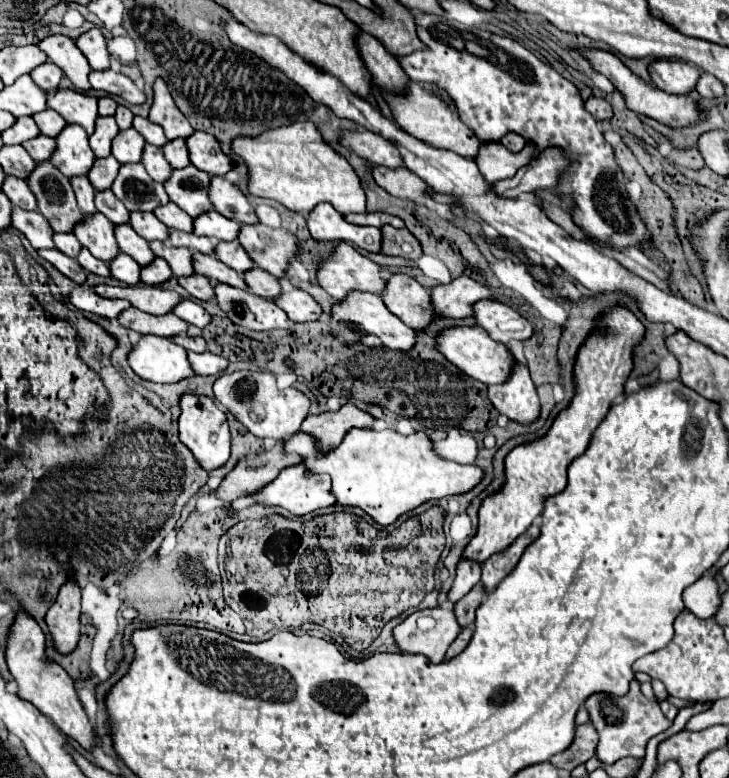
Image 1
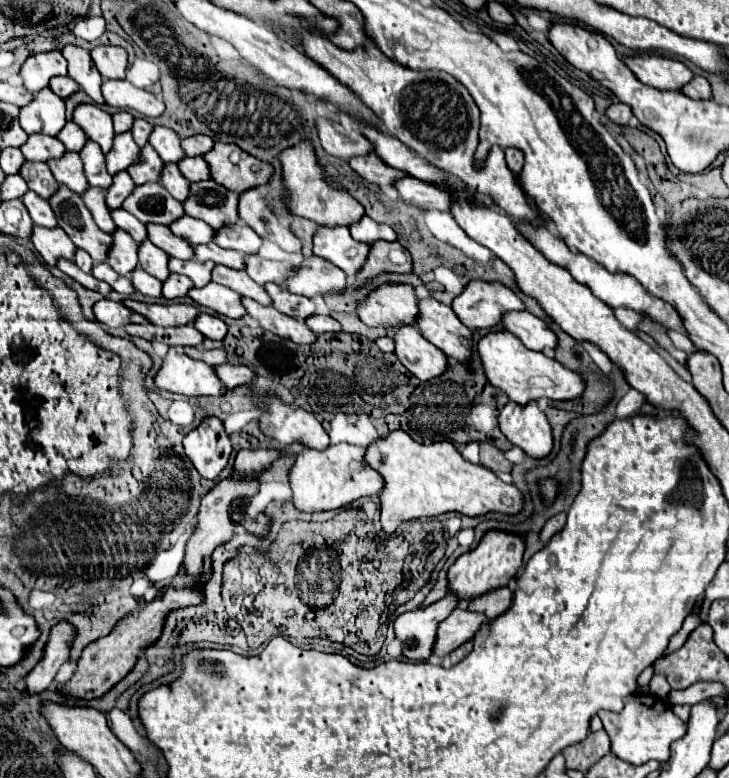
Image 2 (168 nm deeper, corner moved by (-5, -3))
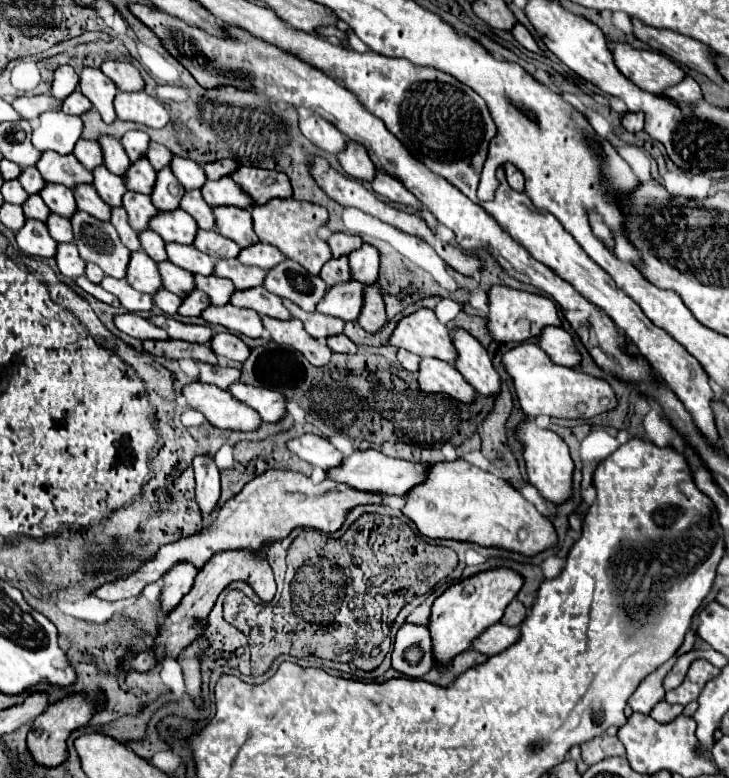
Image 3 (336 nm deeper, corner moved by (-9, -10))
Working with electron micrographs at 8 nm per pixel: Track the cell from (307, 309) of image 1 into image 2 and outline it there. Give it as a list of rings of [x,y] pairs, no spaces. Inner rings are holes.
[[[310,315],[304,321],[314,333],[326,333],[326,331],[340,331],[340,323],[332,319],[330,315]]]

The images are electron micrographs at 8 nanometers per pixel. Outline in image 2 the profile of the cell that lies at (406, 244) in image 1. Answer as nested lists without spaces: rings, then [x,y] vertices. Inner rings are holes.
[[[376,241],[374,251],[366,259],[366,265],[356,275],[356,285],[364,285],[366,279],[382,271],[396,271],[396,273],[410,273],[412,271],[412,255],[400,241]]]

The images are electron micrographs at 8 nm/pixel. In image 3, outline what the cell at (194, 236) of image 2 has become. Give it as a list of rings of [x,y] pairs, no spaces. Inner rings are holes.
[[[198,230],[198,236],[194,240],[194,246],[216,258],[216,260],[222,260],[222,258],[236,258],[240,254],[240,246],[236,242],[232,242],[230,238],[224,238],[222,234],[218,232],[206,232],[206,230]]]

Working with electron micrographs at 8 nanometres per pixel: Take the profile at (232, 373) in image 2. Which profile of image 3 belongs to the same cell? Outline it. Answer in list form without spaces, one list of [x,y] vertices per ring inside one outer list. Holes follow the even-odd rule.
[[[234,384],[234,388],[230,388],[230,394],[244,402],[246,406],[254,408],[264,422],[280,422],[286,416],[286,398],[280,392],[274,392],[270,388],[254,388],[248,384]]]

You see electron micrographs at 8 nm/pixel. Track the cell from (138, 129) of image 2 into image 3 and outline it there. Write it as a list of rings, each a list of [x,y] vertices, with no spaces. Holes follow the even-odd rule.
[[[150,142],[150,156],[148,156],[150,164],[156,168],[156,170],[162,170],[162,168],[168,168],[170,162],[172,162],[172,152],[168,148],[162,148],[162,144],[156,144],[156,142]]]

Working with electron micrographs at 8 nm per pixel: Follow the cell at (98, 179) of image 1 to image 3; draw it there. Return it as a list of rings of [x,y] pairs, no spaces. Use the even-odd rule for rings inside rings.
[[[126,192],[124,194],[124,208],[128,212],[130,226],[136,232],[150,230],[150,220],[158,214],[158,208],[152,204],[150,196],[142,196],[138,192]]]

